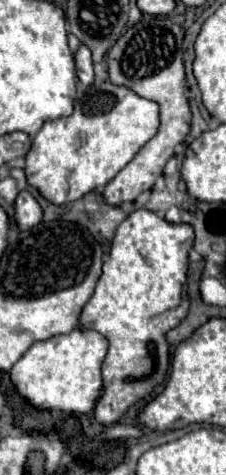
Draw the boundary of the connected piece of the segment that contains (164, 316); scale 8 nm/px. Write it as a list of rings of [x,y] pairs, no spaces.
[[[135,210],[129,214],[115,232],[109,260],[103,264],[103,274],[97,282],[95,294],[81,312],[79,326],[93,328],[109,340],[109,352],[102,364],[103,391],[116,384],[116,380],[141,380],[153,374],[155,358],[149,350],[151,344],[159,344],[163,336],[175,328],[189,312],[187,294],[187,268],[189,250],[193,248],[195,232],[189,224],[171,224],[163,216],[151,210]]]

